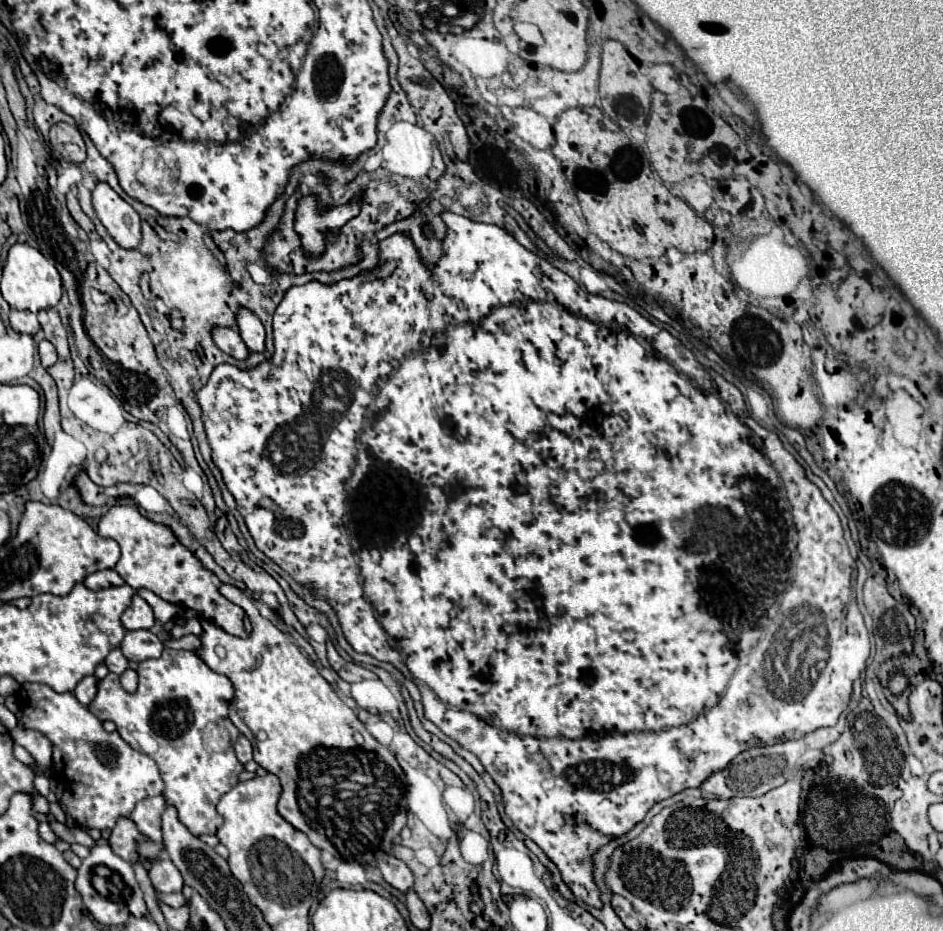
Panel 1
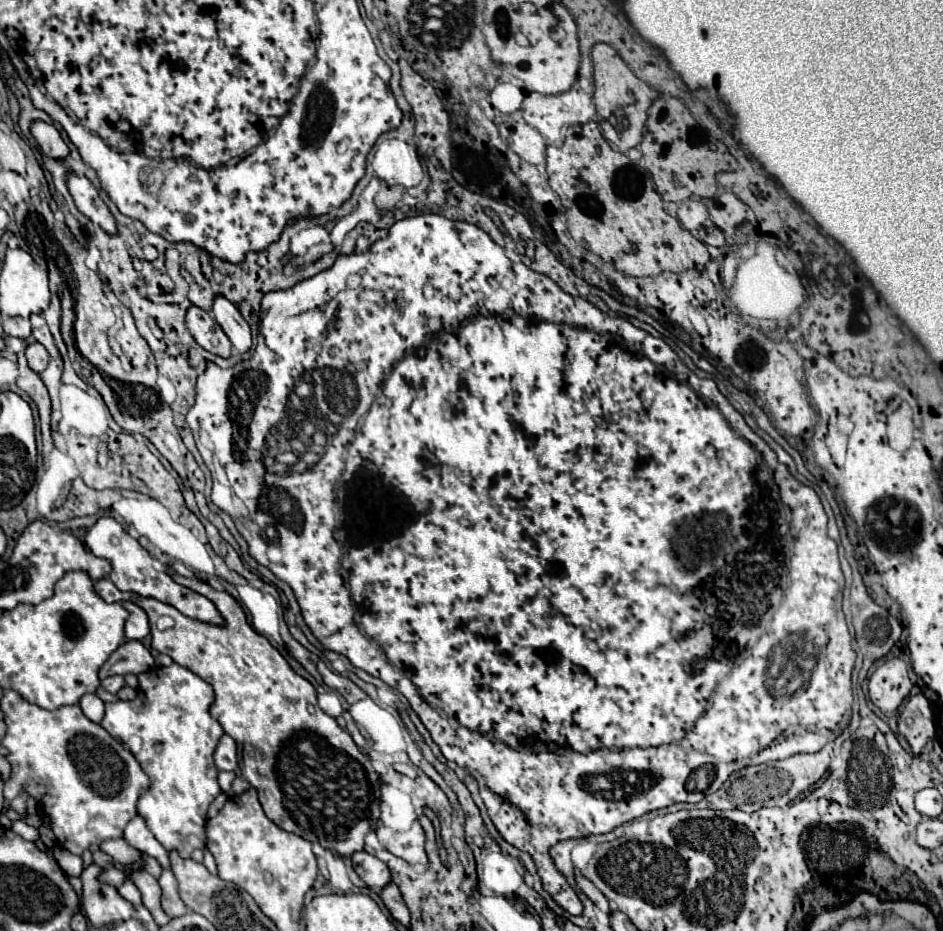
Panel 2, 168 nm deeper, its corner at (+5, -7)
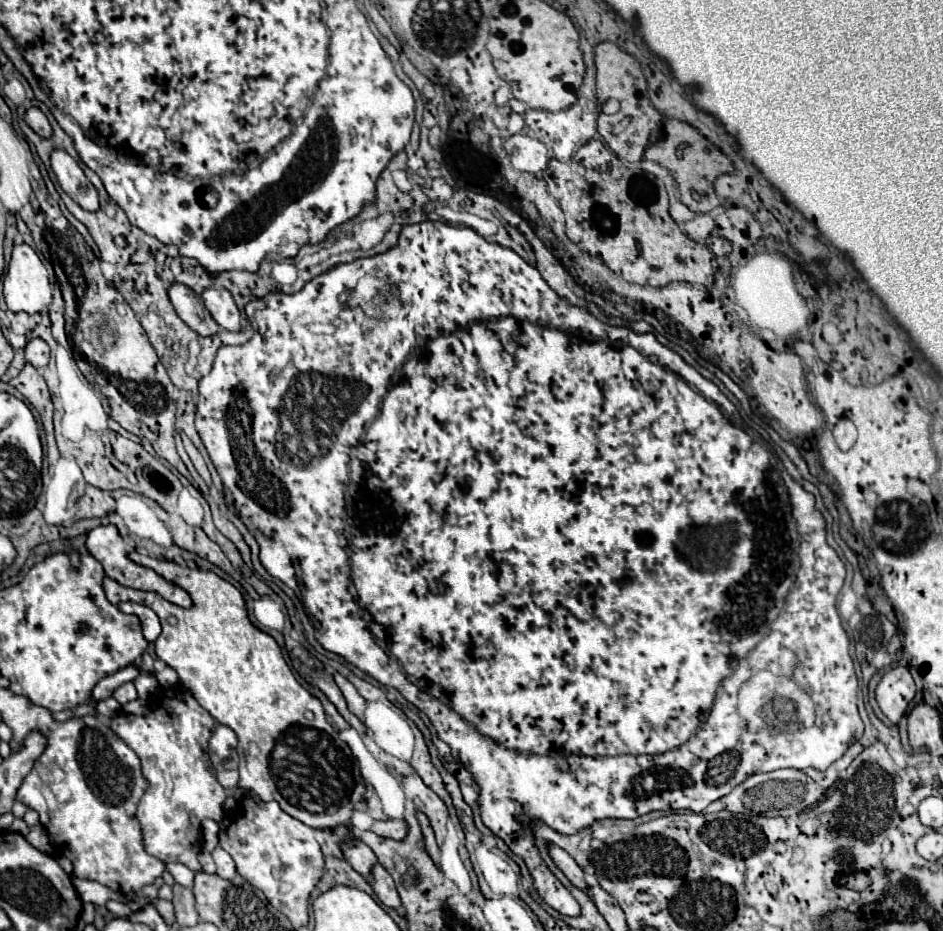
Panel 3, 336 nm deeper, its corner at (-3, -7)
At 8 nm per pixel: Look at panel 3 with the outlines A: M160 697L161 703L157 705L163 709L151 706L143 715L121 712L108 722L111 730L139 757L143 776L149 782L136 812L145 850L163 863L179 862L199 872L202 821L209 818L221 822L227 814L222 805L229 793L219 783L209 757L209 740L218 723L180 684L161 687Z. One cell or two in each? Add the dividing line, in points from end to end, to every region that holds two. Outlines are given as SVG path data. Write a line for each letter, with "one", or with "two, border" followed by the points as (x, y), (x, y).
A: one

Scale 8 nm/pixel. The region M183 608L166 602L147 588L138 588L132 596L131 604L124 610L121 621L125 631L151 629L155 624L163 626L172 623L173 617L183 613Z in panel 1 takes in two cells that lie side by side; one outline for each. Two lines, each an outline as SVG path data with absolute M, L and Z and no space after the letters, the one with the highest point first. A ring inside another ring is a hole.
M147 588L136 589L136 594L143 598L152 610L154 611L154 616L157 618L158 623L163 626L172 623L173 617L178 613L183 613L183 608L177 606L177 604L172 604L171 602L166 602L154 594L154 592L148 590Z
M136 593L132 596L131 604L124 610L121 621L125 631L152 630L152 627L158 623L152 607Z

